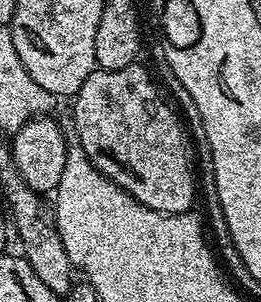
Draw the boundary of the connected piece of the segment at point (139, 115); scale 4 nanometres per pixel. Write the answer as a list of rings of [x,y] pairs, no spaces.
[[[133,64],[117,70],[97,68],[93,70],[90,76],[86,76],[86,84],[82,84],[82,88],[74,96],[73,102],[76,103],[72,106],[72,122],[76,125],[75,141],[84,149],[86,156],[94,164],[94,168],[98,168],[98,172],[102,172],[110,181],[118,184],[130,196],[134,196],[134,200],[146,204],[146,208],[154,208],[163,214],[187,214],[193,209],[192,201],[196,198],[196,178],[192,175],[192,146],[188,143],[188,134],[184,131],[184,126],[180,123],[179,116],[172,111],[171,104],[160,95],[160,90],[156,87],[156,82],[152,79],[151,72],[140,65]]]

